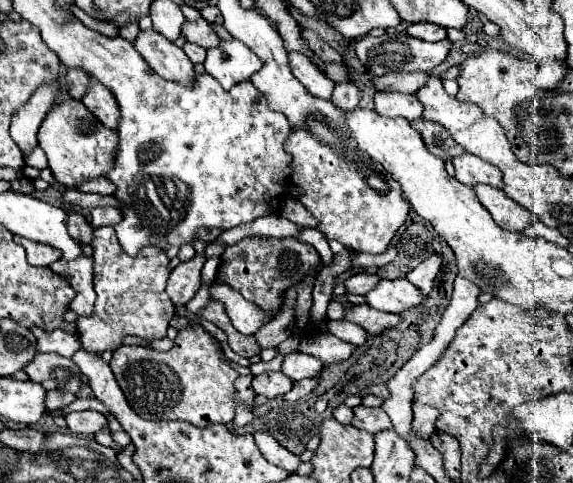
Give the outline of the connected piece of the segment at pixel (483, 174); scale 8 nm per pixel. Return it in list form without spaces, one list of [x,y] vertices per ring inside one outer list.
[[[461,153],[459,157],[453,159],[455,165],[455,179],[461,181],[463,185],[475,185],[475,183],[485,183],[491,187],[503,187],[503,173],[491,165],[489,161],[483,161],[481,157],[475,157],[473,153]]]

